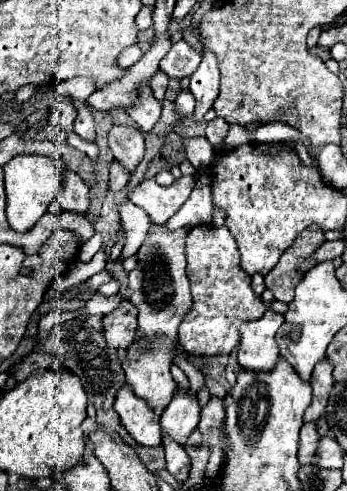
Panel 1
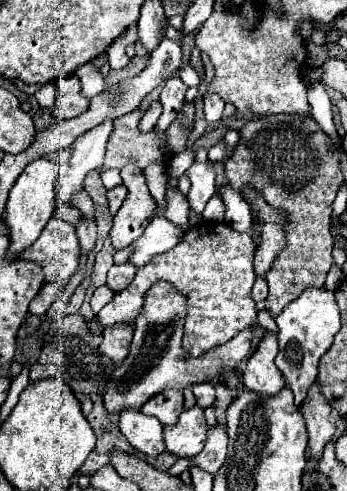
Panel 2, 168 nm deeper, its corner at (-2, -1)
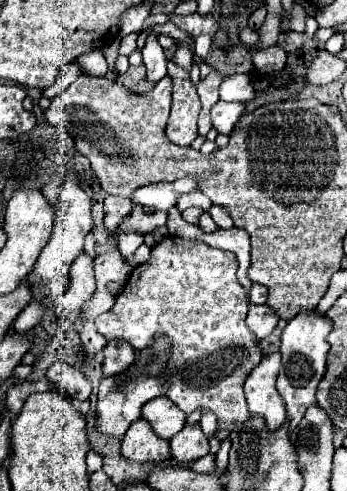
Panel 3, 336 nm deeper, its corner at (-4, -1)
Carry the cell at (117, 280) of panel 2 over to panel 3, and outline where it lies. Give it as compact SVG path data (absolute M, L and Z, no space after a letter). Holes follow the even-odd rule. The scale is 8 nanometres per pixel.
M126 231L126 233L122 233L120 237L118 237L118 249L120 249L120 253L122 255L126 255L126 257L130 257L130 255L134 255L134 251L144 243L144 235L142 233L138 233L138 231Z

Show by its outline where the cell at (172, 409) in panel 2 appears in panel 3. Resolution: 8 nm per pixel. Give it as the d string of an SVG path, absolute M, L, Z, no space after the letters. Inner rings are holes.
M164 395L150 399L150 403L142 407L142 419L148 421L152 431L162 439L172 439L172 435L186 425L186 415Z

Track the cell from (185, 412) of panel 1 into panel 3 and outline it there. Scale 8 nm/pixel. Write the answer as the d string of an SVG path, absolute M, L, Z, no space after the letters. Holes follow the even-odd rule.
M184 425L174 439L170 439L172 459L178 463L192 463L208 453L208 439L200 425Z

